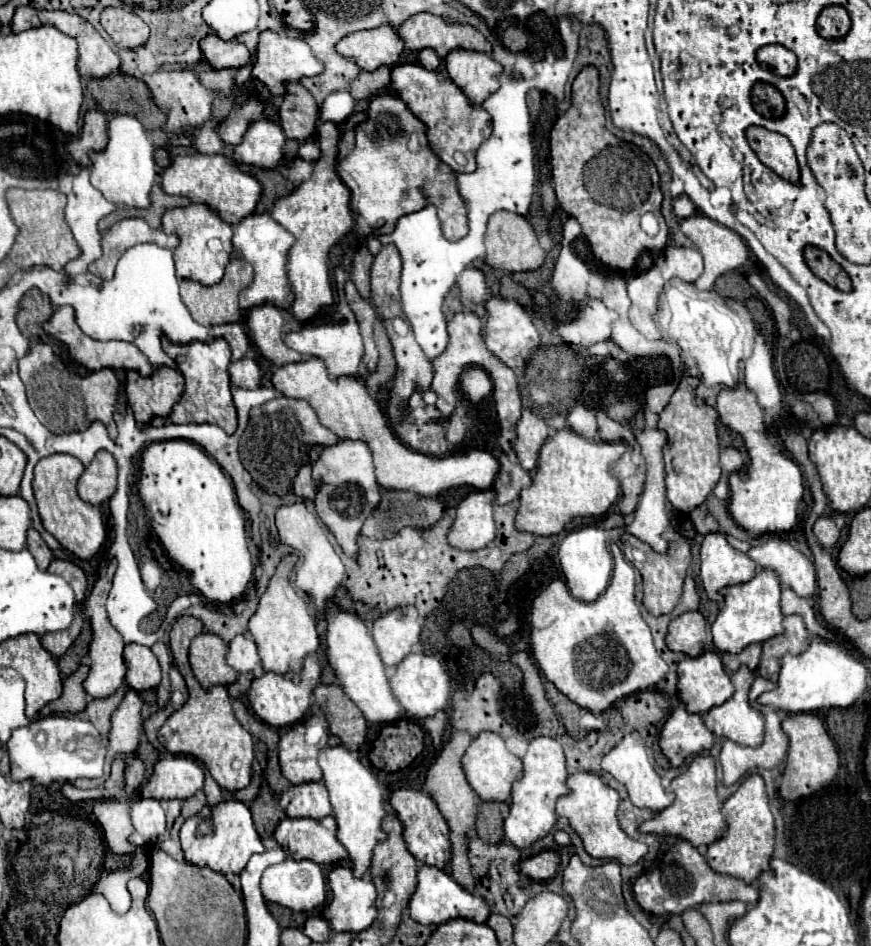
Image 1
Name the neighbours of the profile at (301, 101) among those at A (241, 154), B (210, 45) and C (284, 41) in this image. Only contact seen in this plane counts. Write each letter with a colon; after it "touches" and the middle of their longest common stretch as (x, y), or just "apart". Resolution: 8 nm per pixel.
A: touches (283, 130)
B: apart
C: touches (285, 86)

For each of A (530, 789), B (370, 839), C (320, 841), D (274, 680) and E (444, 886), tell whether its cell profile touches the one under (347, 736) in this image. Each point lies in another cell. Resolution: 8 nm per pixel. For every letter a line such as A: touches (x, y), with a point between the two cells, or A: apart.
A: apart
B: touches (349, 749)
C: apart
D: touches (313, 692)
E: apart

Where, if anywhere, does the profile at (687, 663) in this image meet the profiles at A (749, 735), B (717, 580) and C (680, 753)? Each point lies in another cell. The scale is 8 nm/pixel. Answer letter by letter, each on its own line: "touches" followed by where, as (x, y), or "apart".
A: touches (724, 701)
B: apart
C: touches (688, 710)

